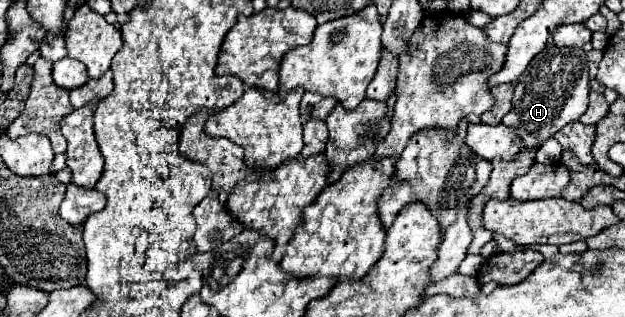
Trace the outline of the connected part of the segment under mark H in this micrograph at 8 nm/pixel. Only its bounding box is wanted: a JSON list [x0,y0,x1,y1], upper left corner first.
[502,47,590,151]

